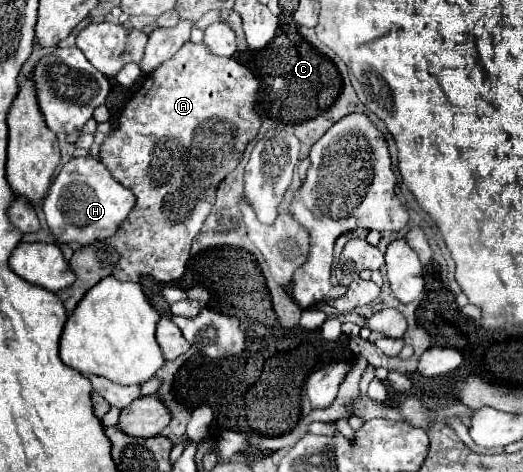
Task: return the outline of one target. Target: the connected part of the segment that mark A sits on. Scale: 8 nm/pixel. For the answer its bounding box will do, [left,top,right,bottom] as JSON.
[99,43,261,283]

